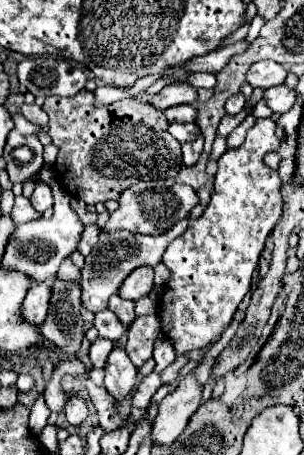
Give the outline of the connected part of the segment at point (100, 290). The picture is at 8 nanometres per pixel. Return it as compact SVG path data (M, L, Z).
M189 215L185 219L181 219L179 223L175 223L175 227L171 227L169 231L165 231L163 235L139 235L139 233L127 233L127 231L115 231L111 235L101 233L99 241L95 243L93 251L85 257L85 265L81 269L81 301L83 307L97 313L107 309L107 301L111 295L115 295L121 287L121 283L127 279L127 275L137 269L137 267L153 267L161 261L167 245L177 239L187 227L189 227Z

